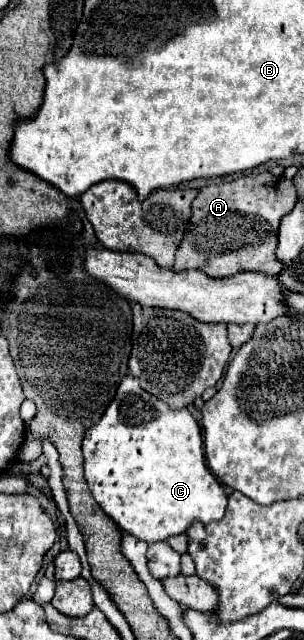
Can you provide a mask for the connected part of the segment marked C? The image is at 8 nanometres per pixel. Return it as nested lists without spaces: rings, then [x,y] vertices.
[[[131,375],[121,381],[115,399],[103,417],[85,433],[83,467],[89,491],[105,515],[109,515],[121,531],[147,543],[165,541],[171,535],[185,533],[193,521],[219,521],[227,507],[225,489],[207,467],[197,421],[187,409],[173,411],[167,403],[141,389],[139,381]]]

